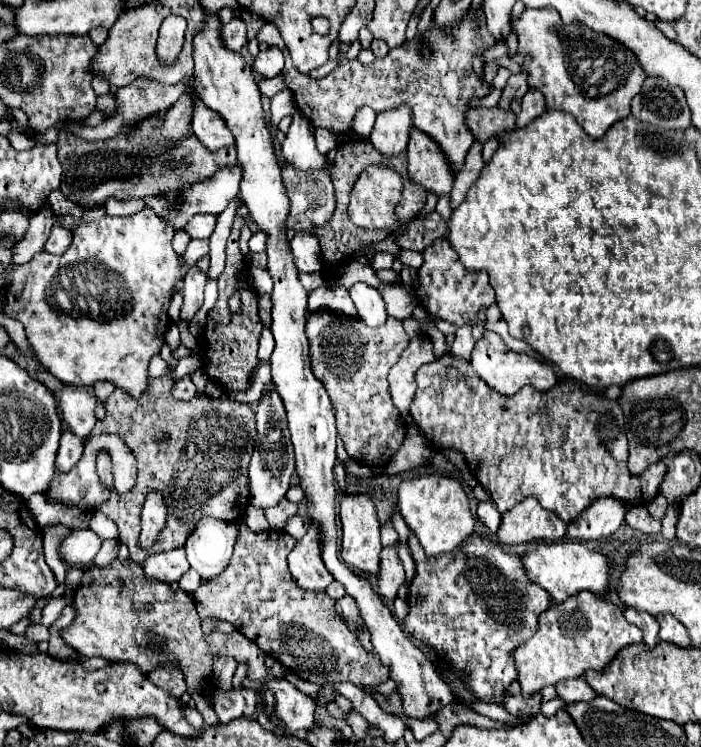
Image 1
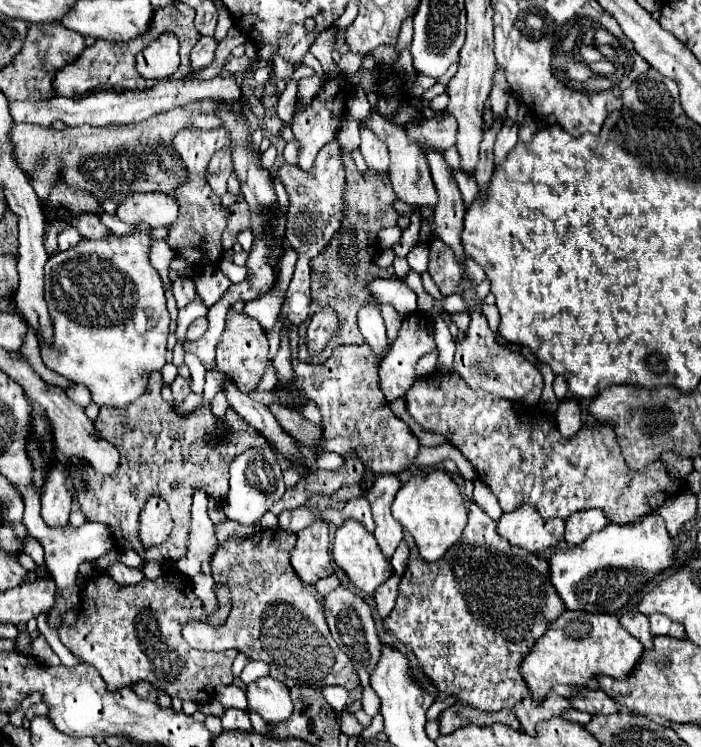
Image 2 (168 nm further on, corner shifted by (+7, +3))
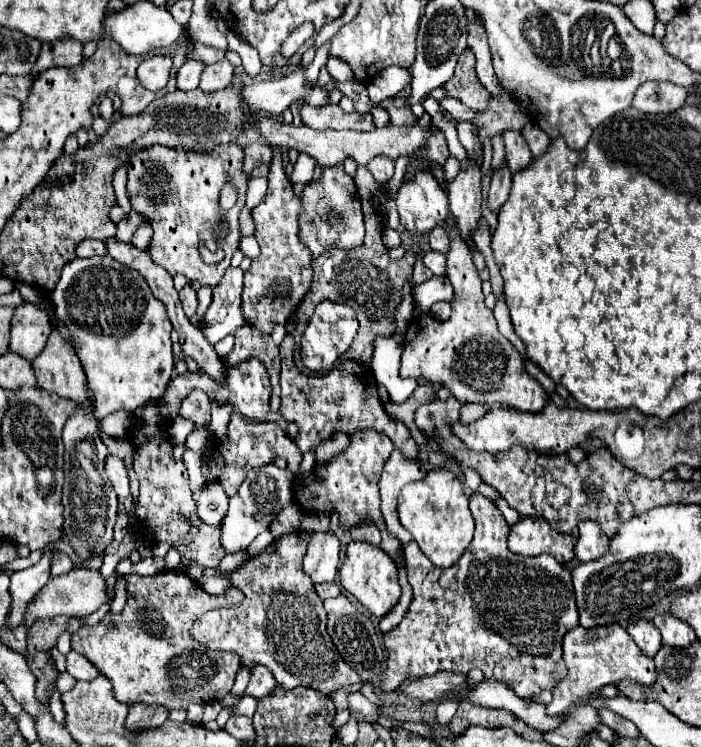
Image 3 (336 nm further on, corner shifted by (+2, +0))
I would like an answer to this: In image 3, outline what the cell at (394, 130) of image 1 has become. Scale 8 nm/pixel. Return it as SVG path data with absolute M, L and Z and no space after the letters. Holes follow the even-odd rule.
M377 156L373 160L369 160L367 164L369 172L373 174L373 178L379 182L379 184L385 184L391 176L393 176L393 168L395 168L395 162L387 156Z

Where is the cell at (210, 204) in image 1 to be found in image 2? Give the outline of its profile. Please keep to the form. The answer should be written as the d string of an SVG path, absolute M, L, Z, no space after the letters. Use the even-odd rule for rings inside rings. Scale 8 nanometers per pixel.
M132 193L116 211L118 219L128 225L148 223L150 227L166 227L178 217L178 203L164 193Z

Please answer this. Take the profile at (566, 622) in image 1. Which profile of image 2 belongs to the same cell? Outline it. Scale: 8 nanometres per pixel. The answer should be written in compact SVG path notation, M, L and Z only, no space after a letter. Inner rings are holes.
M566 611L554 623L550 623L548 633L532 647L532 651L522 659L520 673L536 703L544 701L548 691L558 685L586 685L598 675L608 675L614 679L626 679L630 671L642 657L642 643L628 635L616 615L606 613L584 613Z

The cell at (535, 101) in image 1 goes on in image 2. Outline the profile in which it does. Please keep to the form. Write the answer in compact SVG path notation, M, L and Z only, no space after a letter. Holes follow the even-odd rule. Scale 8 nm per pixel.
M506 121L496 137L496 143L494 143L494 165L496 167L500 163L504 163L506 155L512 151L516 141L518 141L518 125L512 121Z

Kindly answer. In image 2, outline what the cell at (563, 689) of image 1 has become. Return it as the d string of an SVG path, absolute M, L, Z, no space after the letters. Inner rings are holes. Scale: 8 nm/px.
M580 687L580 693L574 695L570 699L570 703L572 703L574 709L586 711L590 715L612 715L612 713L620 711L620 705L600 689L586 691L586 689Z

